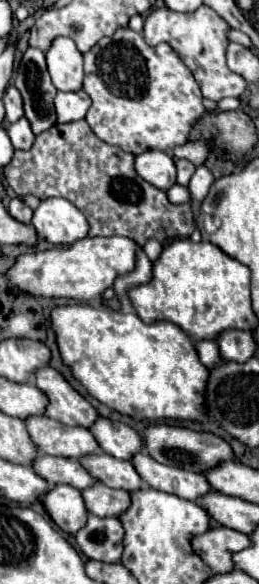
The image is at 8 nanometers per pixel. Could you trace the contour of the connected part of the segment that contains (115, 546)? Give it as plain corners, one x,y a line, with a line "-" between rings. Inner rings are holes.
89,515
87,525
77,533
77,545
89,559
103,561
103,563
117,563
123,551
123,525
119,525
117,517
101,519
101,517

